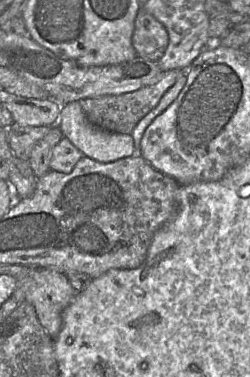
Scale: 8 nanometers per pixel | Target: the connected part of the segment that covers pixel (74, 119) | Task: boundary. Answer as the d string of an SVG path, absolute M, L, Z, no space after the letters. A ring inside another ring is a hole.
M79 101L62 105L57 125L85 156L101 163L110 163L133 156L131 134L113 133L94 126Z

